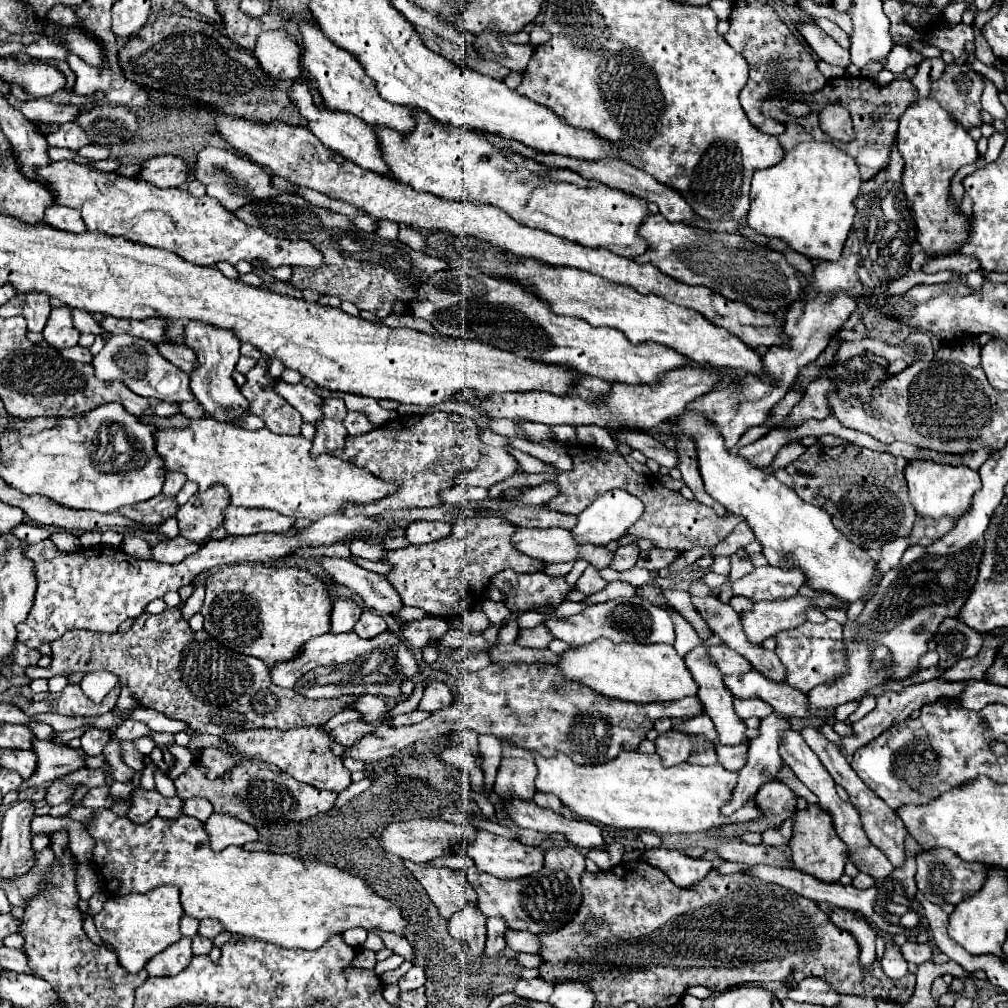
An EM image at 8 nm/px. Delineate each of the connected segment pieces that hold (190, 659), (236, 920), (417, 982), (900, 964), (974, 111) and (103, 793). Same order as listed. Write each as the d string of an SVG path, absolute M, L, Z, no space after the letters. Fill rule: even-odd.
M166 607L158 615L142 613L130 631L102 635L90 631L68 631L52 647L52 665L48 669L28 667L26 677L50 679L58 673L110 671L126 677L132 697L148 709L160 711L170 719L186 721L196 733L226 735L248 729L296 729L320 727L338 711L348 709L354 699L310 701L292 689L282 689L270 681L268 665L256 657L230 651L212 639L206 631L194 633L186 621L180 621L178 607ZM314 711L314 717L310 717Z
M94 809L92 819L86 821L86 831L96 841L92 851L92 863L96 869L100 869L110 897L116 895L116 887L118 897L124 897L128 893L146 893L148 889L160 885L176 885L180 889L180 903L184 915L198 921L216 919L230 933L260 939L286 949L312 951L322 947L322 943L330 935L344 933L352 927L380 927L398 935L404 933L404 919L400 915L400 909L394 907L394 903L374 895L374 891L370 891L370 887L366 887L360 877L340 871L328 863L300 861L292 855L258 853L246 851L242 847L226 847L222 851L212 851L204 823L194 817L184 815L174 821L154 817L148 823L138 825L132 823L128 817L114 815L110 809Z
M414 965L404 977L398 979L398 987L400 987L402 991L410 991L410 989L422 987L424 981L426 981L426 977L424 977L424 969L418 967L418 965Z
M886 943L886 953L884 953L884 959L880 963L882 963L884 973L890 979L902 979L908 973L908 963L906 963L906 959L902 959L898 945Z
M948 65L940 79L932 81L930 99L938 101L964 129L982 125L980 95L984 83L980 75L964 65Z
M102 785L102 787L90 789L90 791L84 795L84 799L82 799L80 805L82 805L82 807L92 807L92 809L94 809L94 807L112 807L114 801L108 799L108 787Z

